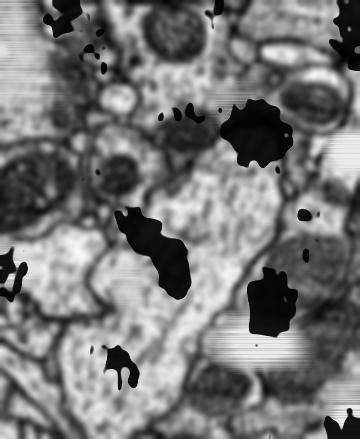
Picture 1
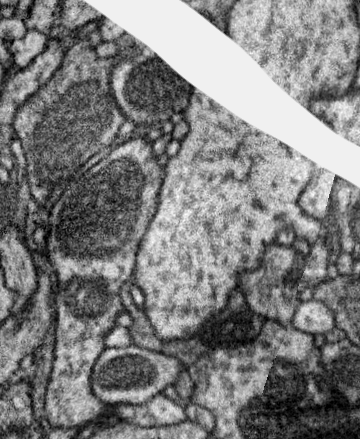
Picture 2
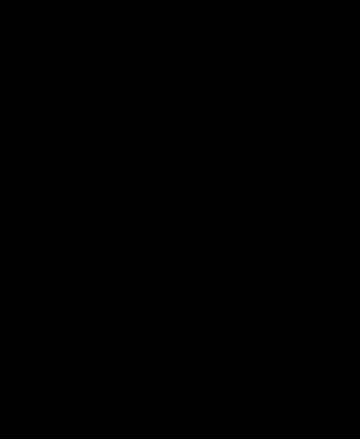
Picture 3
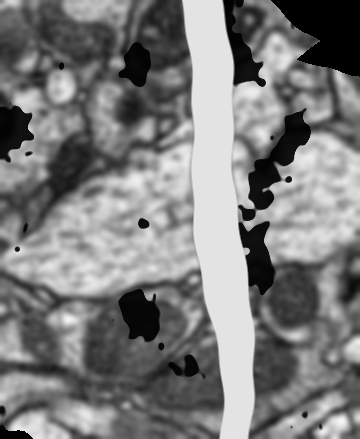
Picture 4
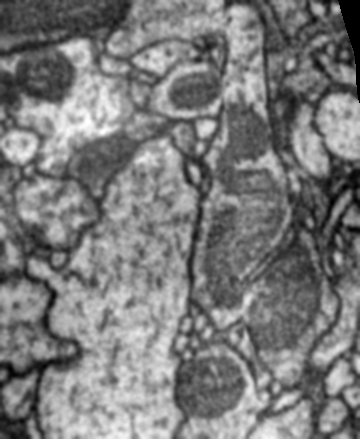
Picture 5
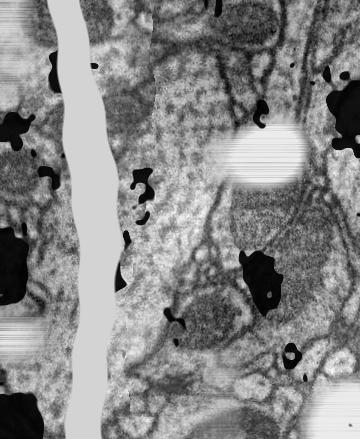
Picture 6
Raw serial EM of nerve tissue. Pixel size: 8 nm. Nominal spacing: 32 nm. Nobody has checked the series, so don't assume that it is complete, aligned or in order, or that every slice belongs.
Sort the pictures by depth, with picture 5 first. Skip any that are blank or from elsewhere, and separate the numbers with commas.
5, 2, 4, 1, 6

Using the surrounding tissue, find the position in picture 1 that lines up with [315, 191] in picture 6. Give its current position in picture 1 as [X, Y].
[355, 282]

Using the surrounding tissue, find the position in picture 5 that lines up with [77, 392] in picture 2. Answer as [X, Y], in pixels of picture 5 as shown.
[237, 36]

